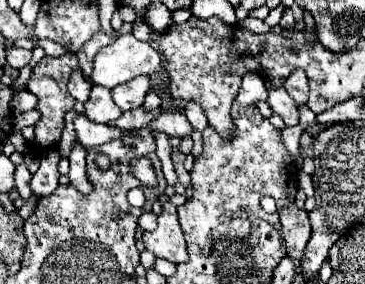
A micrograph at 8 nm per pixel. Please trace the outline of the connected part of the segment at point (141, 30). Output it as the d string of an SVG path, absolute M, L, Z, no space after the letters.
M137 18L133 22L133 31L132 34L141 41L149 41L155 31L152 27L149 27L148 24L146 24L141 18Z

